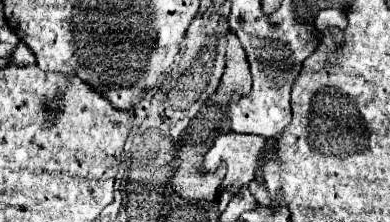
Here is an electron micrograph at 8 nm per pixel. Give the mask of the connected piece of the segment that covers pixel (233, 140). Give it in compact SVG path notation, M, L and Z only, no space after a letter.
M239 133L219 135L211 145L209 153L205 155L203 169L215 171L217 165L225 161L227 175L221 183L221 189L239 193L239 189L243 185L249 185L249 181L255 177L259 157L265 153L265 149L267 141L257 135L239 135Z

